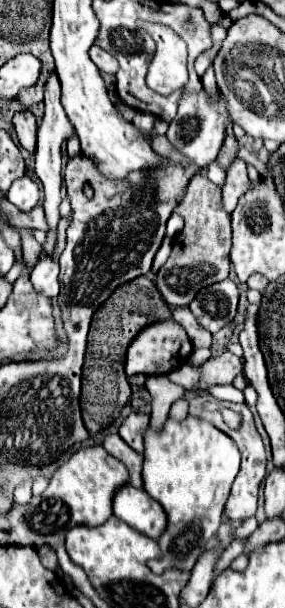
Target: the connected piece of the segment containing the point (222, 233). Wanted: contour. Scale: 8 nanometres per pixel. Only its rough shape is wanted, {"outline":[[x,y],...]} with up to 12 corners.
{"outline":[[203,173],[155,281],[173,307],[227,279],[231,217]]}

